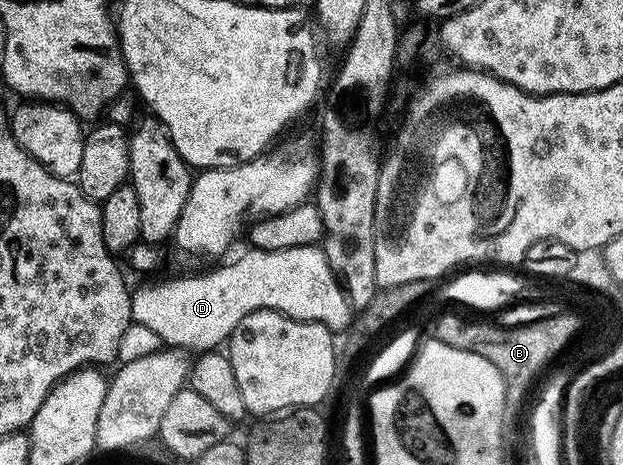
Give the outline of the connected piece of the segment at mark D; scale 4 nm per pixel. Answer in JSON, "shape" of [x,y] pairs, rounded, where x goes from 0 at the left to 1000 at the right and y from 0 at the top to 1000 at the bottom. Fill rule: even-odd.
{"shape":[[[504,525],[483,529],[482,533],[465,533],[464,538],[432,538],[430,542],[417,533],[396,538],[392,551],[380,553],[372,568],[364,568],[360,576],[345,576],[340,585],[326,585],[321,594],[294,594],[289,602],[262,602],[257,611],[236,611],[231,619],[222,622],[218,617],[210,630],[210,686],[222,703],[225,697],[226,703],[238,705],[246,720],[257,723],[257,727],[268,738],[263,742],[273,744],[276,751],[308,753],[307,748],[315,748],[315,759],[319,761],[334,753],[350,751],[360,735],[369,733],[371,712],[387,692],[387,684],[393,684],[403,671],[411,671],[421,662],[430,662],[440,671],[449,671],[459,680],[467,680],[472,688],[498,688],[502,697],[520,697],[533,718],[555,716],[567,695],[567,665],[557,641],[557,630],[552,628],[552,615],[544,594],[530,576],[517,531]]]}

